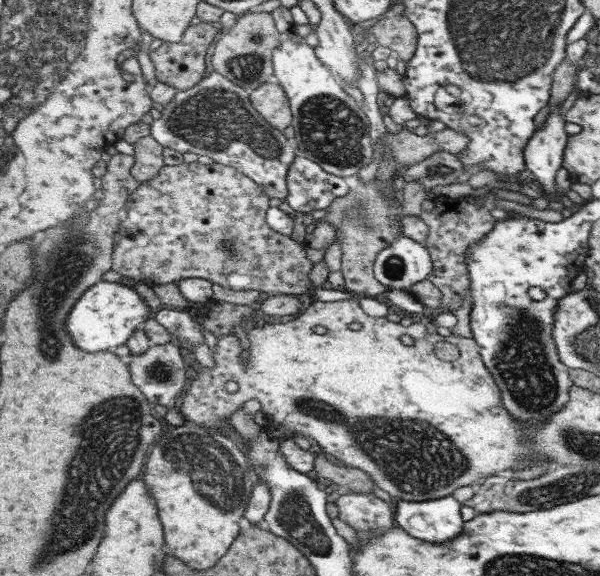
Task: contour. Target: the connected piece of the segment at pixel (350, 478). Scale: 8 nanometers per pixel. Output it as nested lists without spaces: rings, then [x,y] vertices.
[[[317,456],[314,458],[316,477],[329,480],[339,495],[353,493],[373,493],[375,481],[363,470],[356,467],[348,467],[331,463],[327,457]]]

